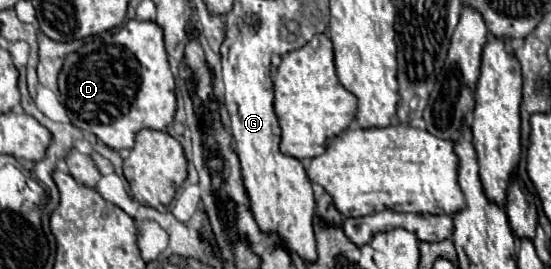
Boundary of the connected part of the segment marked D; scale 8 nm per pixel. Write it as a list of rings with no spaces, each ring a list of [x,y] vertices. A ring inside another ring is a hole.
[[[128,21],[118,31],[106,31],[94,37],[88,37],[84,45],[70,53],[64,61],[64,67],[58,77],[60,101],[66,107],[70,123],[82,131],[94,133],[110,149],[132,149],[134,137],[140,129],[166,129],[176,111],[176,83],[168,65],[168,55],[164,47],[162,31],[152,21]]]

